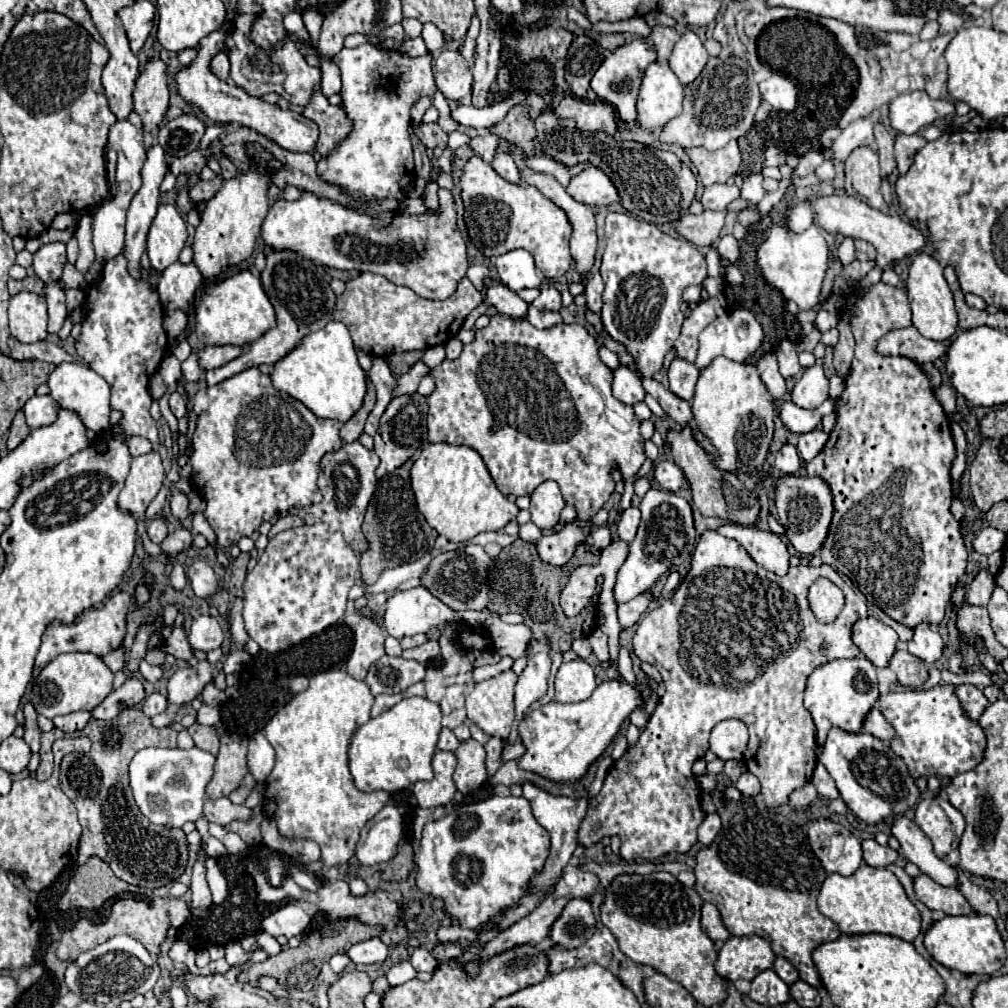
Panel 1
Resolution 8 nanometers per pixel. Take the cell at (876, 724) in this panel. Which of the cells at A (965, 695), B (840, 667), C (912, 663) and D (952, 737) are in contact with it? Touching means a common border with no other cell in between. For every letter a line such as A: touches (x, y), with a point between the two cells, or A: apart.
A: apart
B: touches (865, 716)
C: apart
D: touches (888, 722)

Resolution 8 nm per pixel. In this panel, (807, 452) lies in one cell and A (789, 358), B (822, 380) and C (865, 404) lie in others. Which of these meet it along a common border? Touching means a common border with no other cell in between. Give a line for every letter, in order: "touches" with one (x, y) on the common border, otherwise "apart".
A: apart
B: apart
C: touches (821, 450)

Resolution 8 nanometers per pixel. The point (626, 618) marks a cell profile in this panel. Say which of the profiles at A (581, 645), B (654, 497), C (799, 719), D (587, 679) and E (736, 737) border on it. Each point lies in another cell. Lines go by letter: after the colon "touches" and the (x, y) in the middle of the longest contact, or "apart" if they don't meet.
A: apart
B: touches (634, 597)
C: touches (640, 619)
D: apart
E: apart

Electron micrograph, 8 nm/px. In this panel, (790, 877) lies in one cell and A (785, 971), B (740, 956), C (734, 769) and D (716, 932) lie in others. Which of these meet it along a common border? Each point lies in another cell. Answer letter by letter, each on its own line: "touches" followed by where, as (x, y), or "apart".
A: touches (791, 963)
B: touches (758, 936)
C: apart
D: touches (720, 916)

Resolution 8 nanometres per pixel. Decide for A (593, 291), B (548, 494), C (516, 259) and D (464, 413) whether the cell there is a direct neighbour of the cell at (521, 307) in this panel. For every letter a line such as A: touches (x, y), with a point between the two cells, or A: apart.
A: apart
B: apart
C: touches (507, 286)
D: touches (511, 316)

